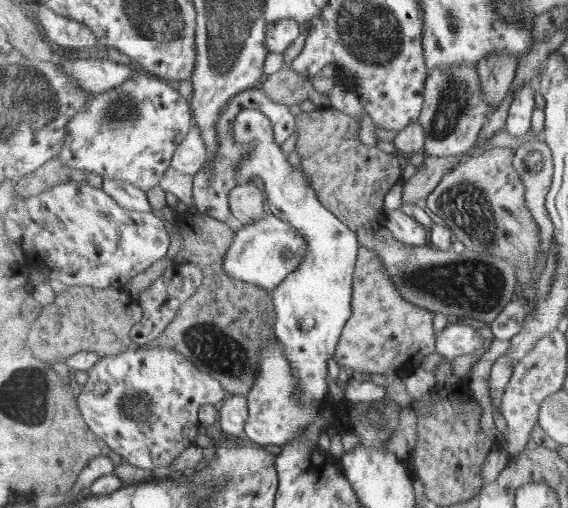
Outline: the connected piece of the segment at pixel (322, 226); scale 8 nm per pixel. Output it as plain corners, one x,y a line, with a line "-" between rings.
244,109
235,118
233,141
239,147
248,147
252,141
257,145
247,157
236,166
237,186
251,182
252,177
261,178
269,200
270,212
278,218
298,228
298,232
308,240
309,251
302,261
300,268
289,276
273,291
274,305
276,307
275,333
278,340
284,344
286,358
292,362
296,376
298,376
297,397
301,397
305,403
319,405
328,399
328,359
335,359
338,342
346,324
353,314
353,285
354,272
357,266
359,237
357,232
344,223
337,215
322,203
318,193
313,189
314,185
308,181
302,168
293,168
282,155
282,149
274,137
274,127
268,115
264,115
258,109

